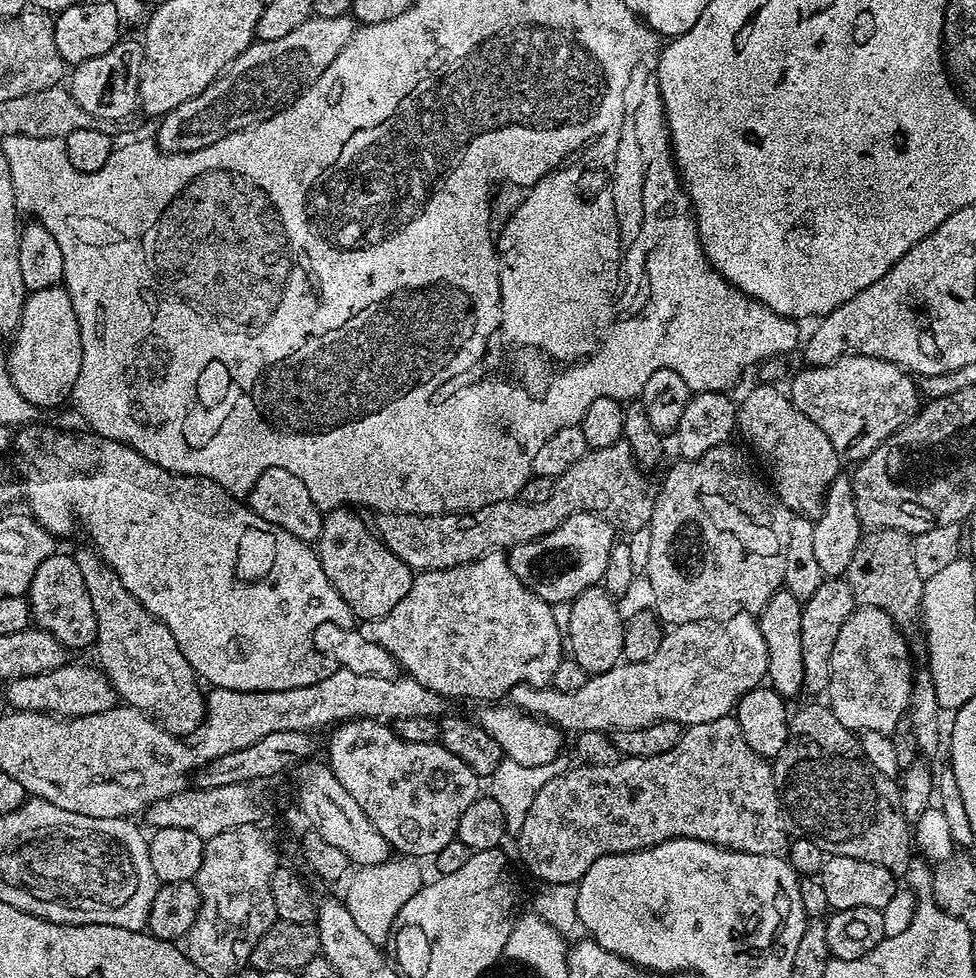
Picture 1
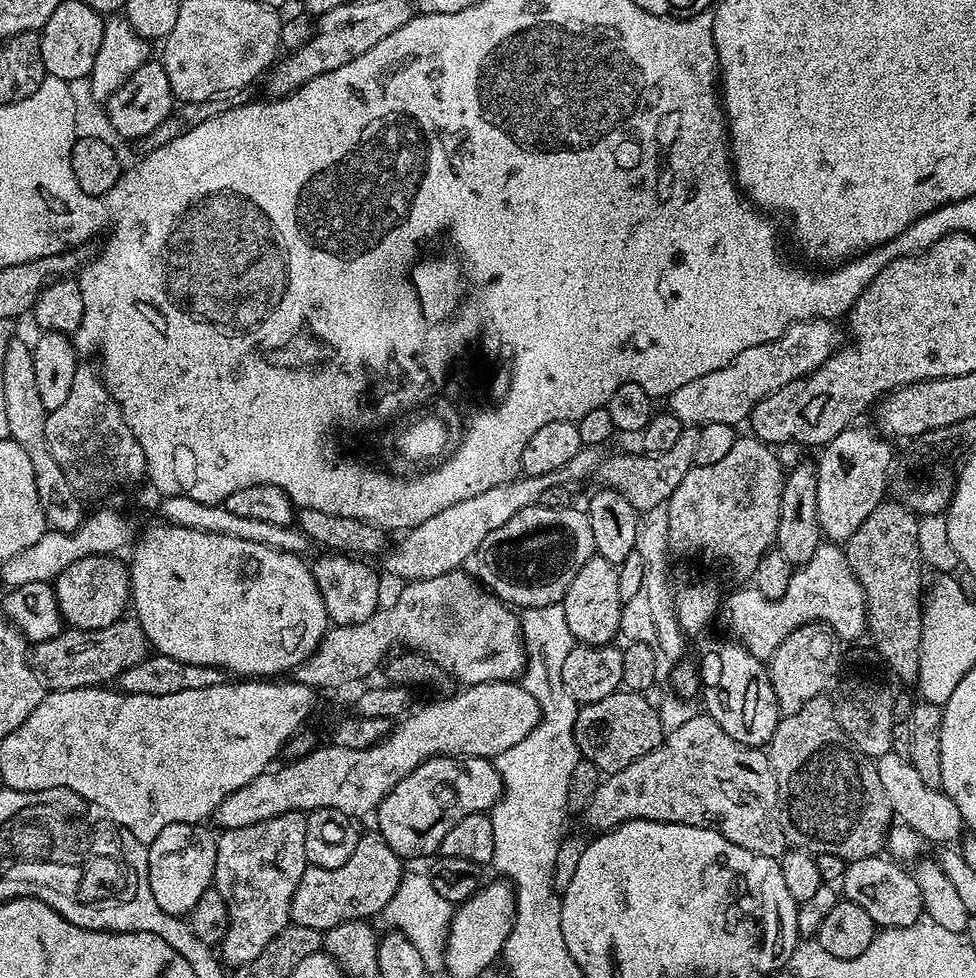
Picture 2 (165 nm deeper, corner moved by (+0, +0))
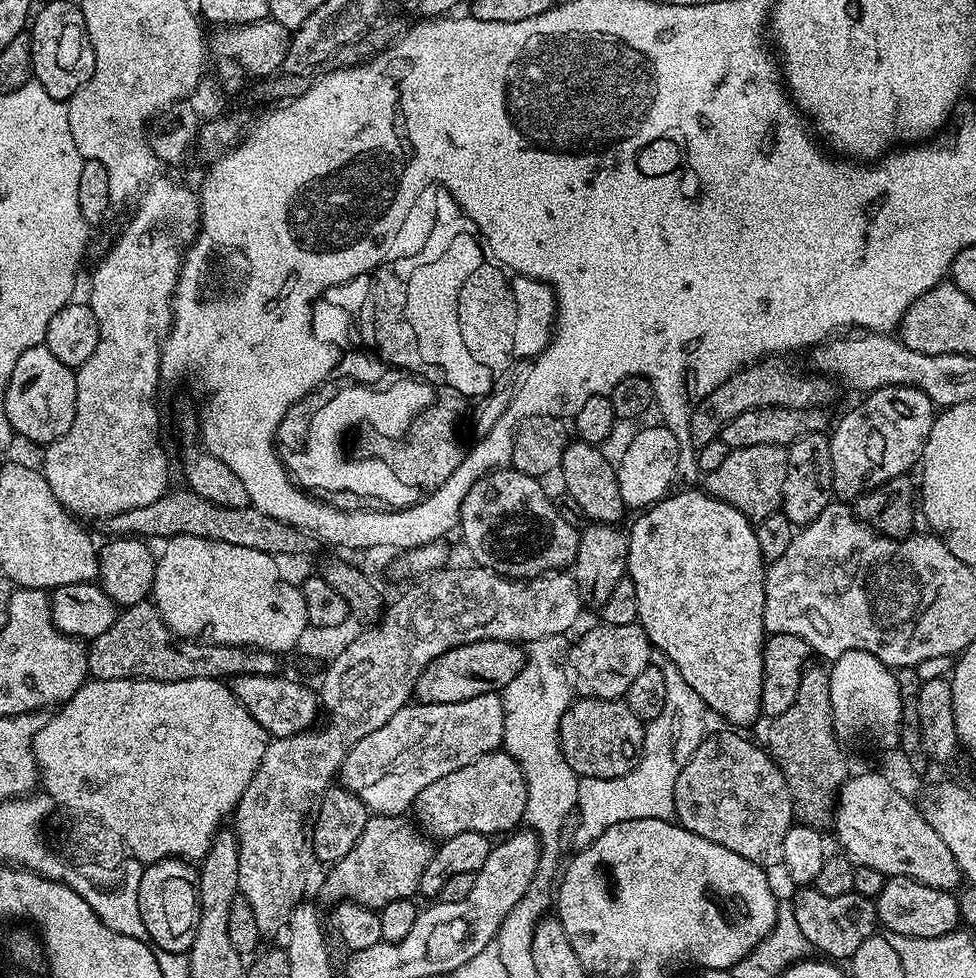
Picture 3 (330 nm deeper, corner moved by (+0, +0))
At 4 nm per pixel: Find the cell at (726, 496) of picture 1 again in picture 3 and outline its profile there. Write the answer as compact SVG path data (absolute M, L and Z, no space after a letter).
M778 444L733 448L718 470L703 477L703 487L712 496L734 506L749 520L755 522L774 514L782 502L782 482L786 482L787 447Z

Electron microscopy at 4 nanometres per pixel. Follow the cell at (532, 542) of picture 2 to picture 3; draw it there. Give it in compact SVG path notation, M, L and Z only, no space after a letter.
M509 466L493 468L470 486L466 498L462 498L458 532L464 535L464 544L479 567L488 568L499 576L527 578L540 576L543 572L559 572L575 565L580 532L562 518L553 497L548 497L540 484L543 483L537 477L527 476Z

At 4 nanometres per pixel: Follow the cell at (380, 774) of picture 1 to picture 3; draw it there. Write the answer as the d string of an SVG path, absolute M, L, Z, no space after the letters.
M503 750L482 754L474 762L454 770L454 774L446 774L446 778L438 778L438 782L430 782L430 786L418 794L414 805L419 827L432 838L447 838L467 832L480 832L489 838L495 837L495 832L508 834L521 827L525 810L526 778L522 774L520 763Z

